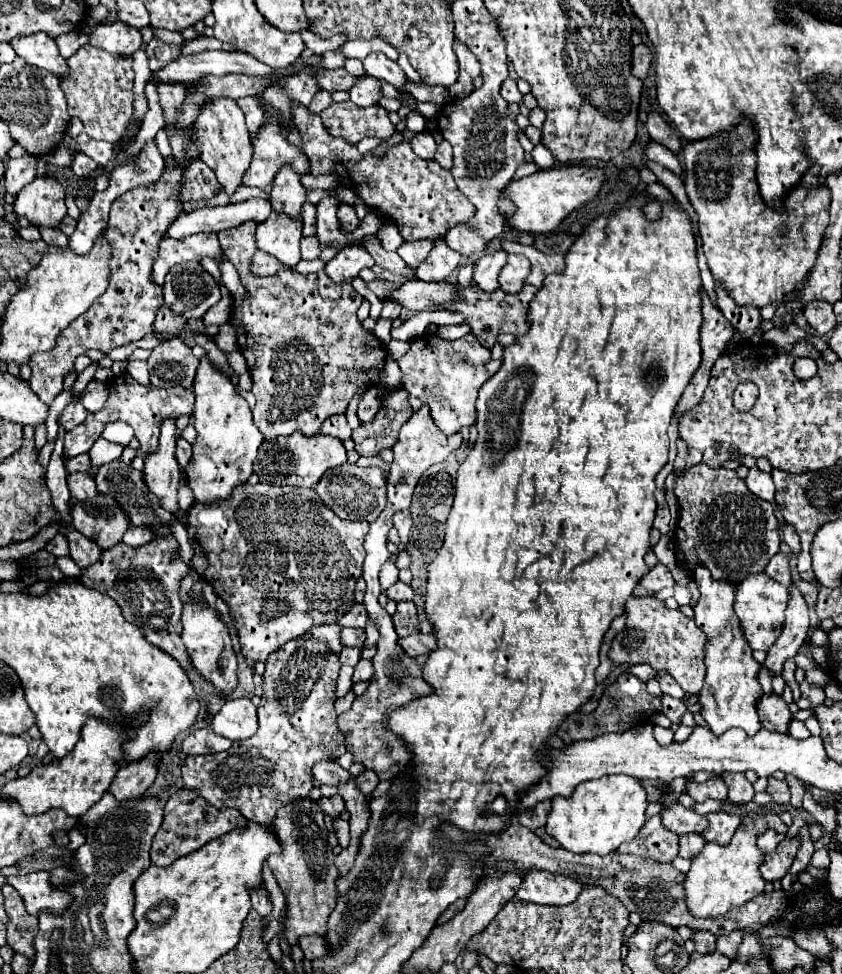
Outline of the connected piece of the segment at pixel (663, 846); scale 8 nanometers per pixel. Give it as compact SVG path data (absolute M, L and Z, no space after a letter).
M655 814L645 822L637 838L623 844L617 854L635 854L639 858L653 858L657 862L671 862L679 854L679 836L663 826L661 814Z

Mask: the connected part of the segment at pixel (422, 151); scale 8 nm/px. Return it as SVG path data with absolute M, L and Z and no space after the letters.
M421 132L421 134L415 134L415 136L413 136L411 146L413 146L413 152L415 152L419 158L429 160L429 158L433 158L433 154L435 154L437 142L435 142L435 138L433 138L429 132Z

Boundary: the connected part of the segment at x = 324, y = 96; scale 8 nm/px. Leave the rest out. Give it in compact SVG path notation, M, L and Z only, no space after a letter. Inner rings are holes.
M319 90L319 92L315 94L315 98L313 98L313 102L311 102L307 108L309 108L313 114L321 114L331 102L333 102L333 100L331 100L331 94Z

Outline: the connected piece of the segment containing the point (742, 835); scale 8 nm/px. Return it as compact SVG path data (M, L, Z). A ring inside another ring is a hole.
M761 816L749 828L741 828L735 832L727 846L719 846L717 842L707 842L703 852L697 854L691 862L691 870L685 876L683 888L687 896L687 908L693 918L717 918L735 906L743 906L747 900L765 892L765 880L761 878L759 866L763 862L763 852L757 848L755 838L767 828Z

